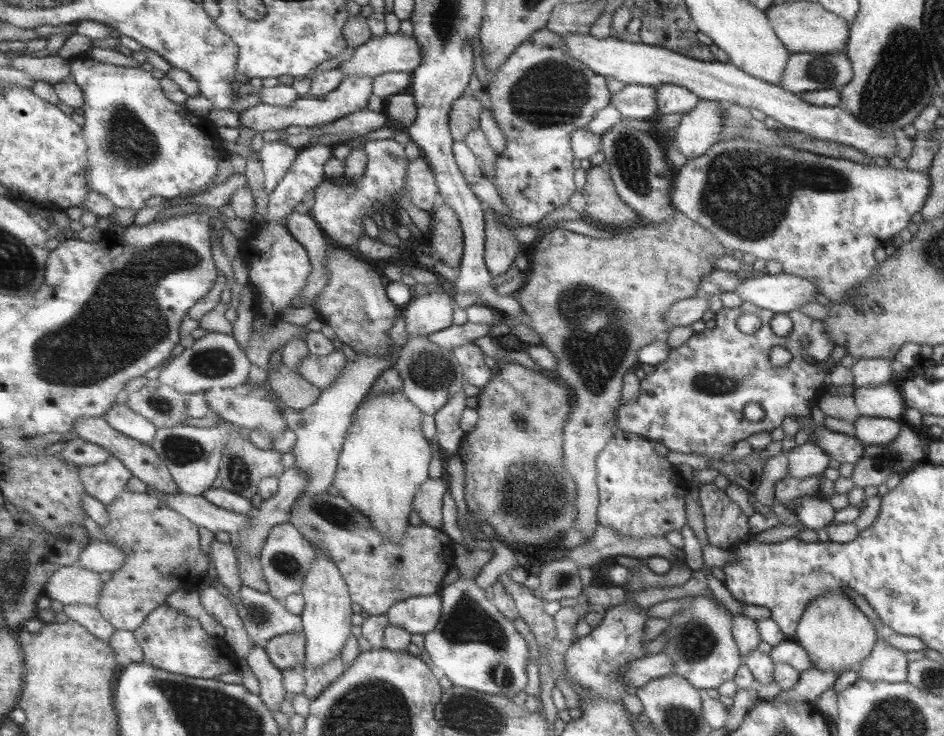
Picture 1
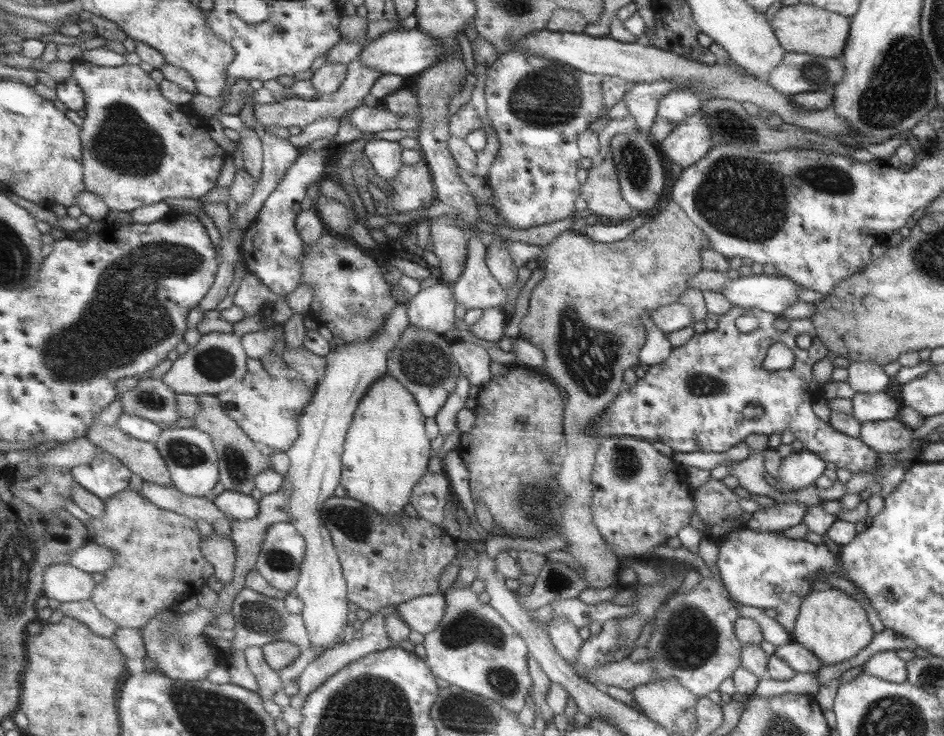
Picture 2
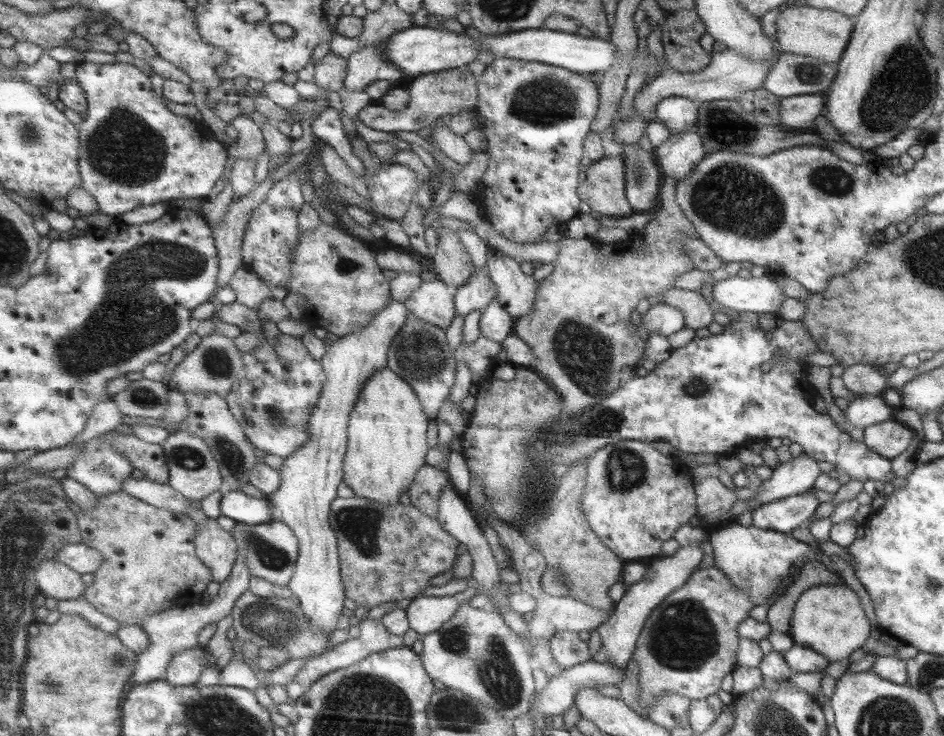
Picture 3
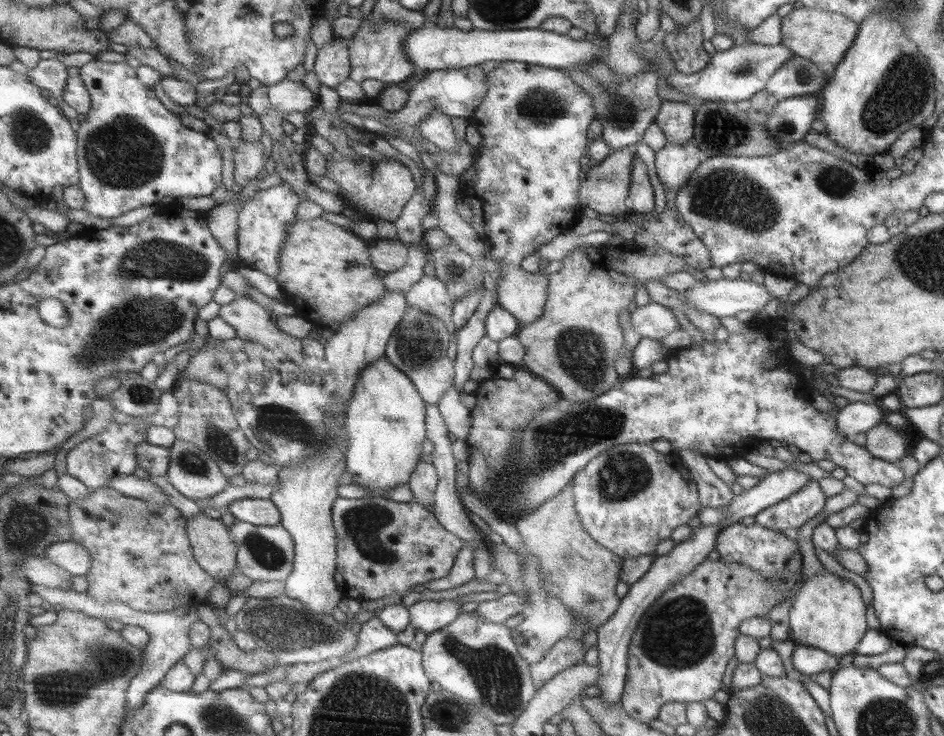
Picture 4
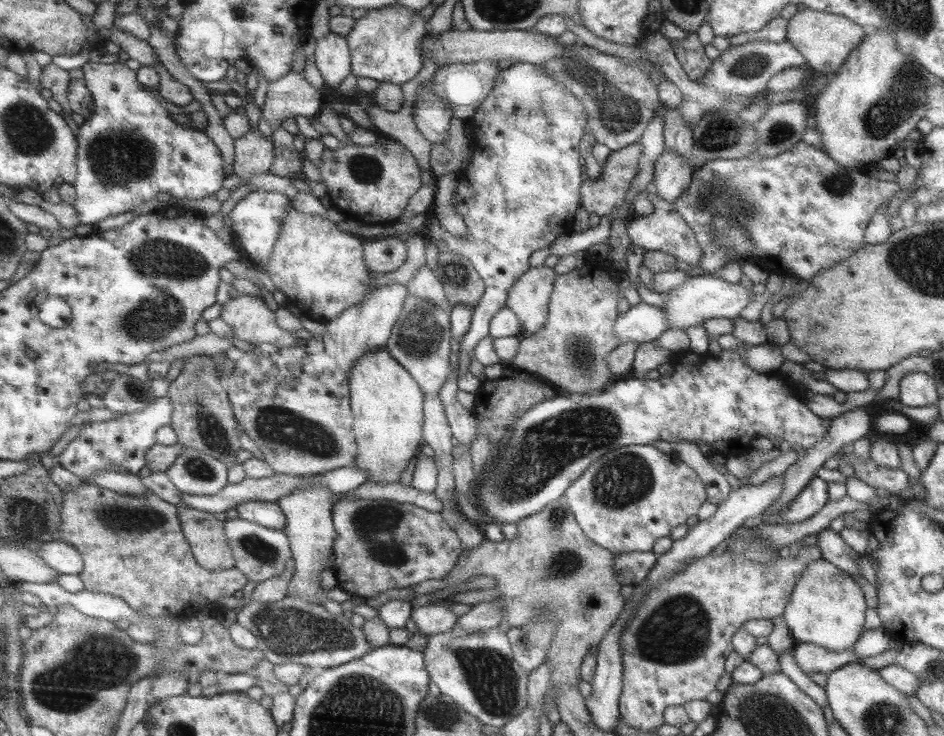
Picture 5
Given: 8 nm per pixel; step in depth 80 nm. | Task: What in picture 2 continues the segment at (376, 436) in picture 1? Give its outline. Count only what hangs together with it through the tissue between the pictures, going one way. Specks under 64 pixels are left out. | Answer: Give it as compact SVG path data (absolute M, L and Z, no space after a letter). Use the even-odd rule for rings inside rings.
M388 373L376 380L357 404L351 424L346 430L338 485L347 492L347 496L370 506L386 520L400 516L403 506L410 502L413 486L425 474L432 452L429 447L430 440L427 439L423 429L423 422L424 416L417 407L415 399L398 383L398 380Z

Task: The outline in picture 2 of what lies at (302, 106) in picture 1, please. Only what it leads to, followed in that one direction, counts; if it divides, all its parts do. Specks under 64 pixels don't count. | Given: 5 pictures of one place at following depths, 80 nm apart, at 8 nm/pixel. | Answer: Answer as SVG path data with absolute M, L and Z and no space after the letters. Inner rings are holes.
M356 58L347 64L345 78L341 81L339 88L335 92L331 94L320 93L315 98L309 100L291 96L288 99L283 99L273 104L252 104L253 118L263 129L270 126L286 129L290 126L296 126L299 129L303 129L307 124L311 124L311 122L315 122L319 118L335 117L339 119L347 111L351 111L352 108L357 108L362 104L363 97L370 93L371 85L381 73L383 72L377 72L372 68L363 66L359 59Z

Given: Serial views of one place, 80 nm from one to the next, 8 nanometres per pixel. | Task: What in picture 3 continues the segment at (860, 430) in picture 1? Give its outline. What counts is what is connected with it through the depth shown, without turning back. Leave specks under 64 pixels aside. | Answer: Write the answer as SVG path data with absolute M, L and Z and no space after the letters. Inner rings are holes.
M891 418L864 426L862 433L861 441L867 448L892 459L909 446L915 432Z

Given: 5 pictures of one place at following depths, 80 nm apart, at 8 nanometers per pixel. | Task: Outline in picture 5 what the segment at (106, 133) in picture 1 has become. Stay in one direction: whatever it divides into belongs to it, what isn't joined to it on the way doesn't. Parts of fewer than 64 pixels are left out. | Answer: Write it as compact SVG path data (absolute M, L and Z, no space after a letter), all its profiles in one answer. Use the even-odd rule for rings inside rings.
M87 61L80 69L82 70L84 85L92 96L93 113L84 118L83 123L79 127L79 133L77 134L77 180L75 180L72 186L75 192L73 207L75 207L77 211L78 224L90 224L93 226L96 222L108 216L126 213L138 204L156 199L156 194L159 194L159 192L165 192L170 195L171 198L174 197L179 200L183 198L198 200L215 194L216 191L226 184L223 178L223 162L221 161L220 152L206 136L204 130L198 131L182 128L179 124L175 124L175 122L169 118L169 114L165 111L165 108L155 99L152 90L140 84L135 79L136 72L129 69L124 62L119 63L115 61L113 63L104 64Z

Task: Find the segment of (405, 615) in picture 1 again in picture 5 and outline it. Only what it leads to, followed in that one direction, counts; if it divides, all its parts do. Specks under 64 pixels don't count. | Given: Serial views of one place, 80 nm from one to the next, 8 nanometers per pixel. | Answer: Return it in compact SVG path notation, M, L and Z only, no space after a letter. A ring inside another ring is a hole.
M427 604L426 606L417 606L412 608L410 620L415 623L415 627L425 636L433 636L433 634L445 634L449 632L457 623L457 616L445 608L444 604Z

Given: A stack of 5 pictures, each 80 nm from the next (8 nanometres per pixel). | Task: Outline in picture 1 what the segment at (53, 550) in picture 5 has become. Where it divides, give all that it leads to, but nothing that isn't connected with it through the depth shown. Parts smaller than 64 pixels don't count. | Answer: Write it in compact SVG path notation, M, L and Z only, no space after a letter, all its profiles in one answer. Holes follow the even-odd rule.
M91 539L80 552L78 560L84 569L93 572L115 572L121 568L124 552L107 541Z

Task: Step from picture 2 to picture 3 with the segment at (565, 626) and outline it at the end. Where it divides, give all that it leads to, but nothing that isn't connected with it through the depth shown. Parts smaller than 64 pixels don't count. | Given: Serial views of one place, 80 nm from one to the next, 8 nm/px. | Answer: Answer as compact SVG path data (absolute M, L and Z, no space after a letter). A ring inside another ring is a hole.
M555 632L548 642L553 664L557 664L562 670L591 658L588 652L588 642L583 642L581 638L578 638L577 633Z

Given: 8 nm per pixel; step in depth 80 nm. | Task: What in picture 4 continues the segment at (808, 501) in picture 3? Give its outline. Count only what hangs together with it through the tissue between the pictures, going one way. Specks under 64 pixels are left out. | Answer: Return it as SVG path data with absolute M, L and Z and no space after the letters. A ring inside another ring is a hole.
M812 479L801 490L757 512L754 522L779 532L789 528L798 529L824 508L825 499L817 480Z

